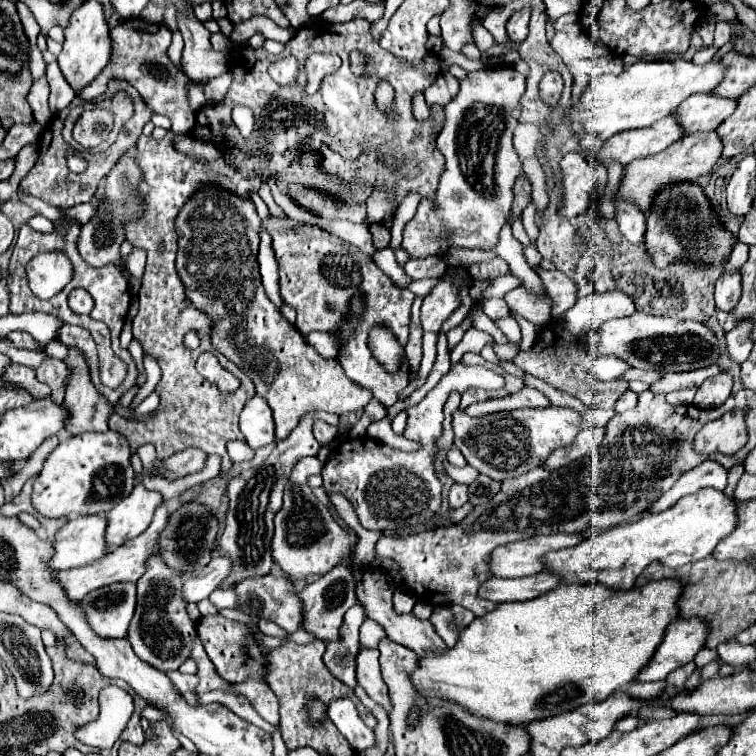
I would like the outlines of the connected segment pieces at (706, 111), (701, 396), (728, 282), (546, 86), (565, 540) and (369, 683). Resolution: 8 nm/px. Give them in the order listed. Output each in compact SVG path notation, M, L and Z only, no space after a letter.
M694 93L684 101L674 113L678 121L682 121L686 133L692 131L710 131L716 129L734 109L738 107L738 99L720 97L714 93Z
M718 373L714 377L708 377L696 397L694 397L694 405L698 405L700 409L710 409L710 407L718 407L722 405L722 401L726 401L726 397L732 391L732 377L726 373Z
M730 273L730 275L722 275L716 281L716 309L732 313L740 301L740 273Z
M556 71L547 72L539 84L541 99L553 109L558 107L560 95L562 95L562 77Z
M558 533L558 535L534 535L510 545L502 545L492 553L492 573L496 577L528 577L540 573L546 565L542 557L550 551L560 551L574 547L584 537L578 533Z
M360 649L358 655L358 685L368 693L368 697L372 701L376 701L378 705L382 705L384 709L390 709L390 697L388 697L388 687L380 675L380 663L378 663L380 653L376 649Z

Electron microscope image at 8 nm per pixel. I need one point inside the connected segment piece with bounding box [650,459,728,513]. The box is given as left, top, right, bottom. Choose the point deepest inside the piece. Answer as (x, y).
(708, 474)

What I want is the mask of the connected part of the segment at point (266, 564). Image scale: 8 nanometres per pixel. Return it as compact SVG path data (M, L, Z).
M308 413L300 419L300 425L284 439L278 441L278 447L270 453L270 457L262 463L262 467L246 469L236 477L228 479L228 495L230 495L230 509L226 515L226 529L220 539L220 553L230 553L234 561L234 573L220 585L220 587L232 587L234 581L240 581L242 577L254 577L254 575L266 575L272 569L272 557L270 557L270 541L274 533L272 519L282 509L282 491L288 481L290 469L294 461L306 456L316 456L318 443L312 435L312 427L316 421L326 421L330 425L338 425L338 415L332 413Z

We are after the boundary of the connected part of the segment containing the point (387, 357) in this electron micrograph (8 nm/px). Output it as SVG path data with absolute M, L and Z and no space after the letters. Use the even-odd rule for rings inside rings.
M386 329L370 331L370 349L378 357L378 361L382 361L390 371L398 369L398 365L402 361L402 349L400 349L398 341L394 341L394 337L390 337L390 333L386 333Z

